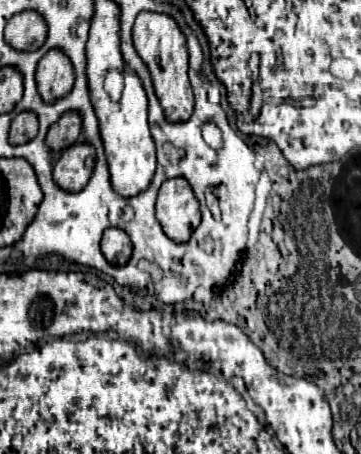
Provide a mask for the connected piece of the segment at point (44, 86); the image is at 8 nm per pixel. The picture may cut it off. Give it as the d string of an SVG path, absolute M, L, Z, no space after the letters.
M61 48L49 50L37 64L37 88L45 102L55 102L71 92L75 74L69 56Z

